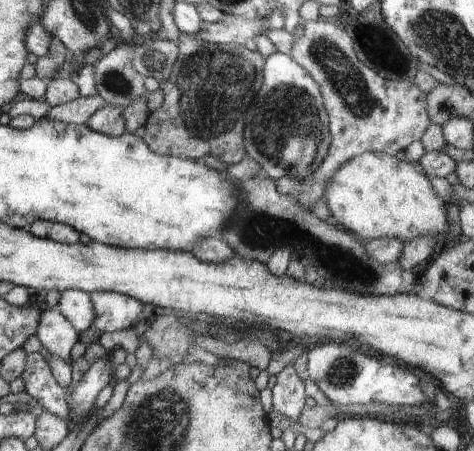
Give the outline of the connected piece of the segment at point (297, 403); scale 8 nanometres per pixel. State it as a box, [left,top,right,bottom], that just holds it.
[272,362,307,421]

